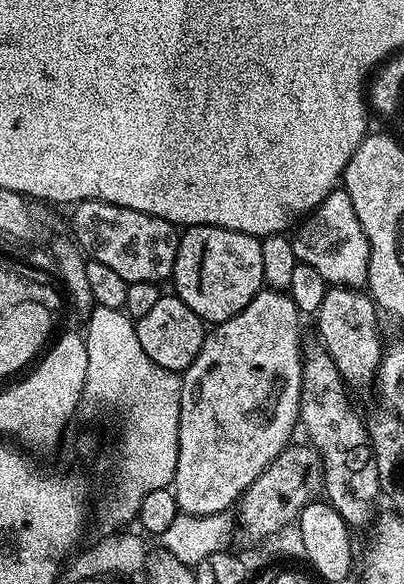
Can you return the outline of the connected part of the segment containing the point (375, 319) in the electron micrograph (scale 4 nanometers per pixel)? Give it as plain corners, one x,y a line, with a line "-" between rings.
328,288
317,312
319,337
324,349
333,359
344,382
352,386
374,382
383,359
384,346
379,346
379,317
377,306
362,288

